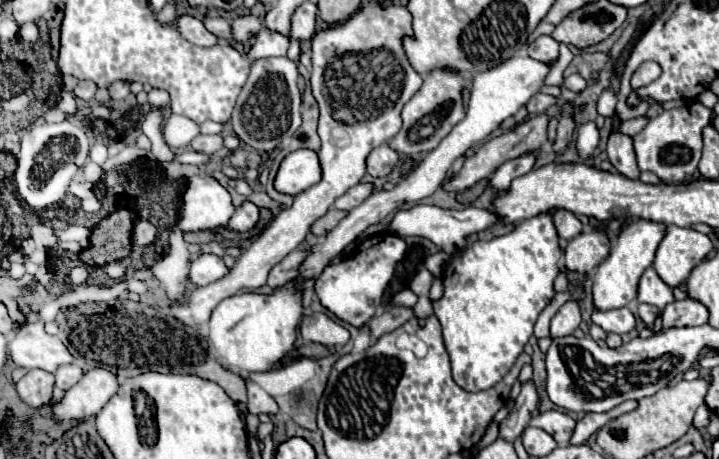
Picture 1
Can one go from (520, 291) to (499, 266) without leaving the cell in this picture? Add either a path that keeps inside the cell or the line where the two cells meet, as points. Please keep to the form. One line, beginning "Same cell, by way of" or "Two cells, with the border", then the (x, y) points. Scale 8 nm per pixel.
Same cell, by way of (508, 280)

